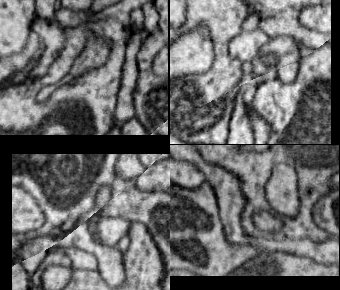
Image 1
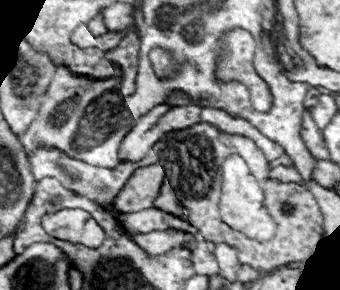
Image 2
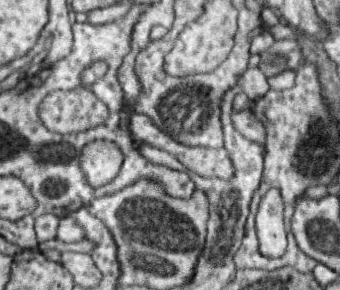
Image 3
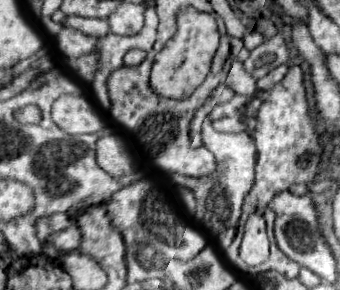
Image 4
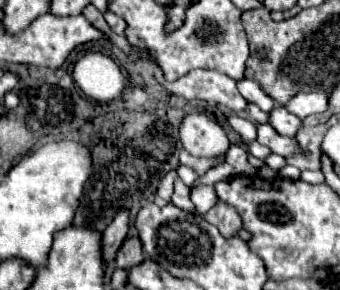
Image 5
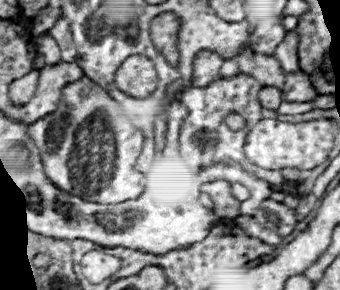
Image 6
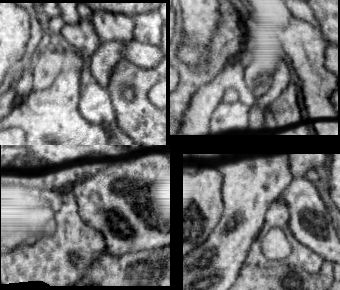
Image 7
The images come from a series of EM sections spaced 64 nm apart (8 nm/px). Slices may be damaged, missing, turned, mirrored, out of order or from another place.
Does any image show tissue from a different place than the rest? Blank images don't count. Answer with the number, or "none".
5

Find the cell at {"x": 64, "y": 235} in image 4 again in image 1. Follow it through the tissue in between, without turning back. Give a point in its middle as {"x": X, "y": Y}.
{"x": 110, "y": 230}

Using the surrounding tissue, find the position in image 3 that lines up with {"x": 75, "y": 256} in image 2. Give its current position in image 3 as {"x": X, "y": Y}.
{"x": 299, "y": 206}

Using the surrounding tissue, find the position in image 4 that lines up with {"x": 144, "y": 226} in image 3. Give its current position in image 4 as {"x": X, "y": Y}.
{"x": 163, "y": 222}

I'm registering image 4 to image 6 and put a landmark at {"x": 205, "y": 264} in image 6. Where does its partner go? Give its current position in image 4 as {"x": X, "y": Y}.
{"x": 283, "y": 143}

